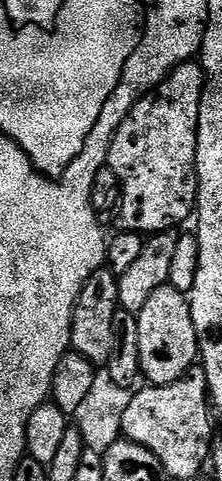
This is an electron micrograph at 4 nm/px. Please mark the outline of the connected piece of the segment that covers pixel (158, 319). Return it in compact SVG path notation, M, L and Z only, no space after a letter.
M169 286L156 290L152 298L144 302L144 306L137 312L138 317L138 349L140 350L140 372L147 376L151 385L171 384L176 382L189 368L195 367L198 355L198 339L196 338L196 326L192 322L190 313L190 301L187 293L177 292Z

